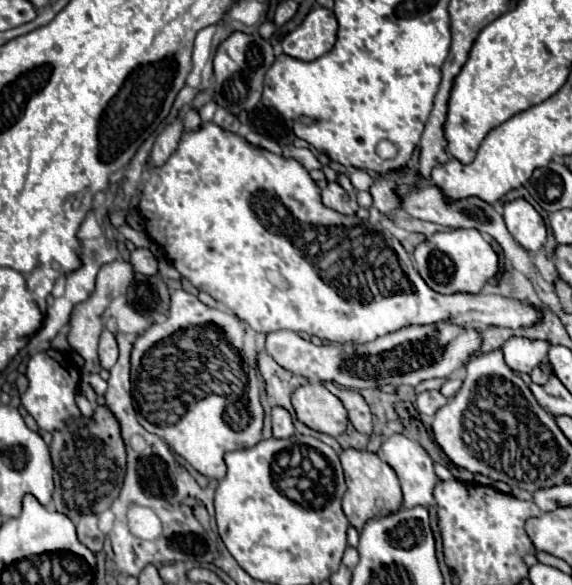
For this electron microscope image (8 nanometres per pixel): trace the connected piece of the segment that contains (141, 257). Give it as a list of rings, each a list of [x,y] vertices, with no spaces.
[[[135,248],[129,256],[129,262],[133,264],[133,268],[145,276],[155,276],[157,272],[157,260],[155,256],[147,250],[147,248]]]

